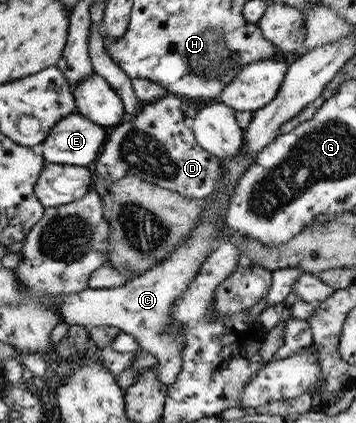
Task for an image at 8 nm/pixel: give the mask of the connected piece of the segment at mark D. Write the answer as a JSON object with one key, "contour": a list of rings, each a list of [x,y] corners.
{"contour":[[[170,93],[158,101],[149,102],[135,117],[126,117],[114,126],[95,165],[95,174],[109,182],[136,176],[161,188],[177,191],[183,197],[196,199],[205,199],[217,192],[224,174],[221,157],[201,147],[193,128],[185,124],[181,104],[179,95]]]}

